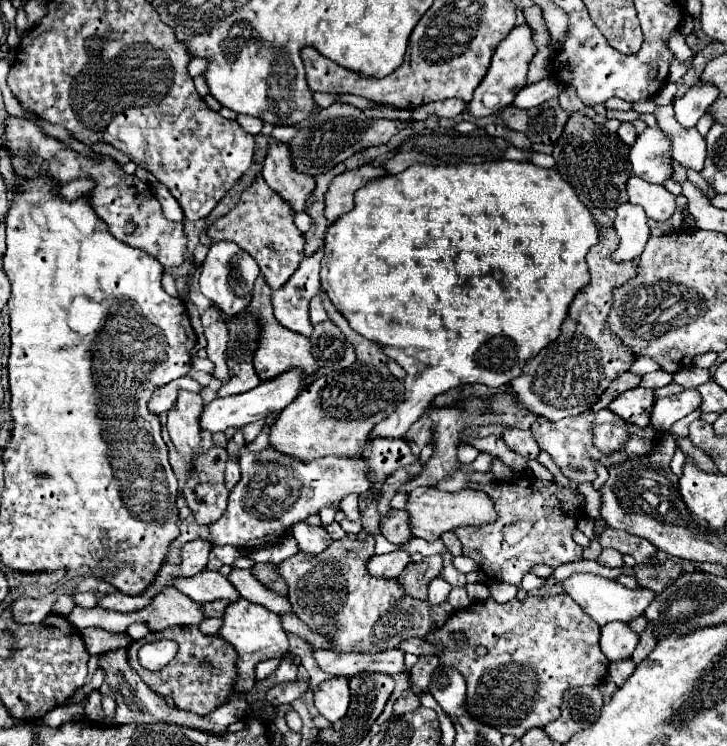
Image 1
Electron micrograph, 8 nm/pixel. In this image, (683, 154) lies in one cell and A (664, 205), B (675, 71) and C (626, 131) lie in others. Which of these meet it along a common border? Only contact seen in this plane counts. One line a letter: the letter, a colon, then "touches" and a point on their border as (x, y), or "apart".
A: apart
B: apart
C: apart

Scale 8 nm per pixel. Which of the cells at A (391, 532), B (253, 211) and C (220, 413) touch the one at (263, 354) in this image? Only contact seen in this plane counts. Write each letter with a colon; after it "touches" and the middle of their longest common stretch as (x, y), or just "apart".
A: apart
B: touches (266, 281)
C: touches (288, 369)

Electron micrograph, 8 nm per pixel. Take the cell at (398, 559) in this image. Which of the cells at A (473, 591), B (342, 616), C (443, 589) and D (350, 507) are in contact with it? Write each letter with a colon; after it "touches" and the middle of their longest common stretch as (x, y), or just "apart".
A: apart
B: touches (375, 576)
C: apart
D: apart

